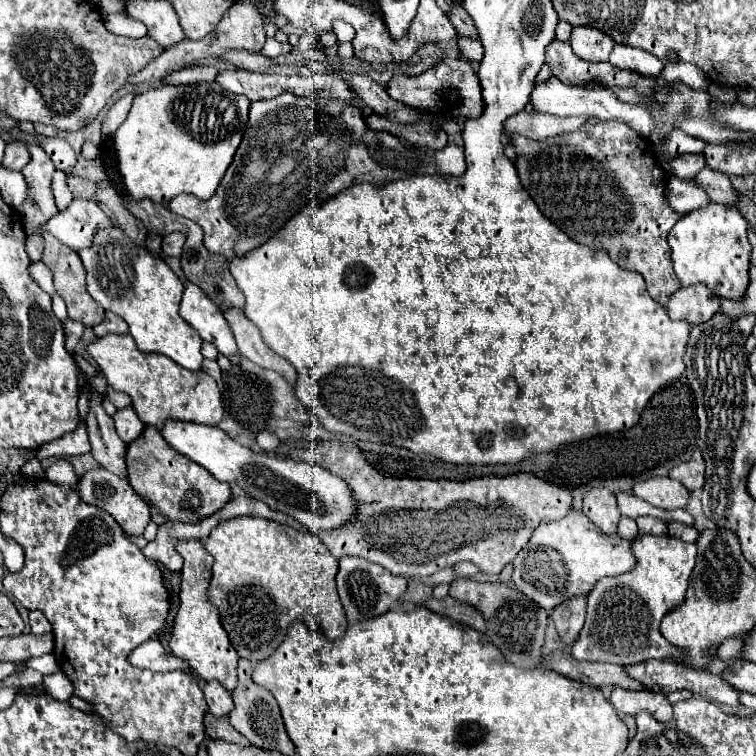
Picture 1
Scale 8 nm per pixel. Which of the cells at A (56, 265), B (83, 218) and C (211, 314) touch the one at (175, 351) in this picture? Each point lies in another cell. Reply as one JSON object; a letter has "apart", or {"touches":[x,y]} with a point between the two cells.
{"A":{"touches":[85,283]},"B":{"touches":[94,234]},"C":{"touches":[184,319]}}

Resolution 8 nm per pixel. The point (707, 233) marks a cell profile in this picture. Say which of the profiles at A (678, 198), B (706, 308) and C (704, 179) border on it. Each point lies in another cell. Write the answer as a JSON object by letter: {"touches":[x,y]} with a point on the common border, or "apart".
{"A":{"touches":[696,209]},"B":{"touches":[703,286]},"C":{"touches":[722,203]}}

